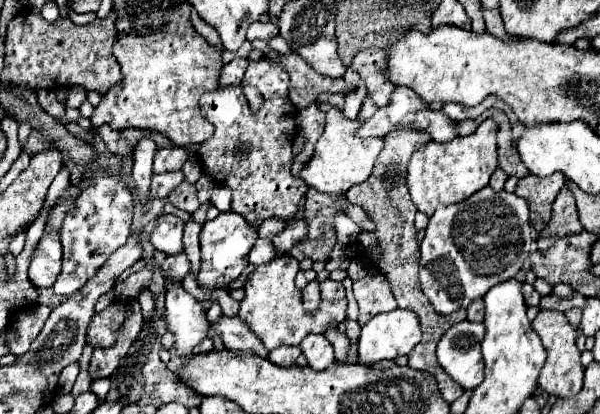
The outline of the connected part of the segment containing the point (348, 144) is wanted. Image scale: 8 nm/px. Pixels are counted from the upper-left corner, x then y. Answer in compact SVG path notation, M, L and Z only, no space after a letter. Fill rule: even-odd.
M333 107L327 113L327 125L317 141L315 155L311 161L303 167L301 179L321 191L321 193L347 193L353 185L359 185L371 177L373 165L377 161L379 151L383 149L383 139L361 139L357 137L357 129L361 127L363 121L359 119L347 119L337 107Z

